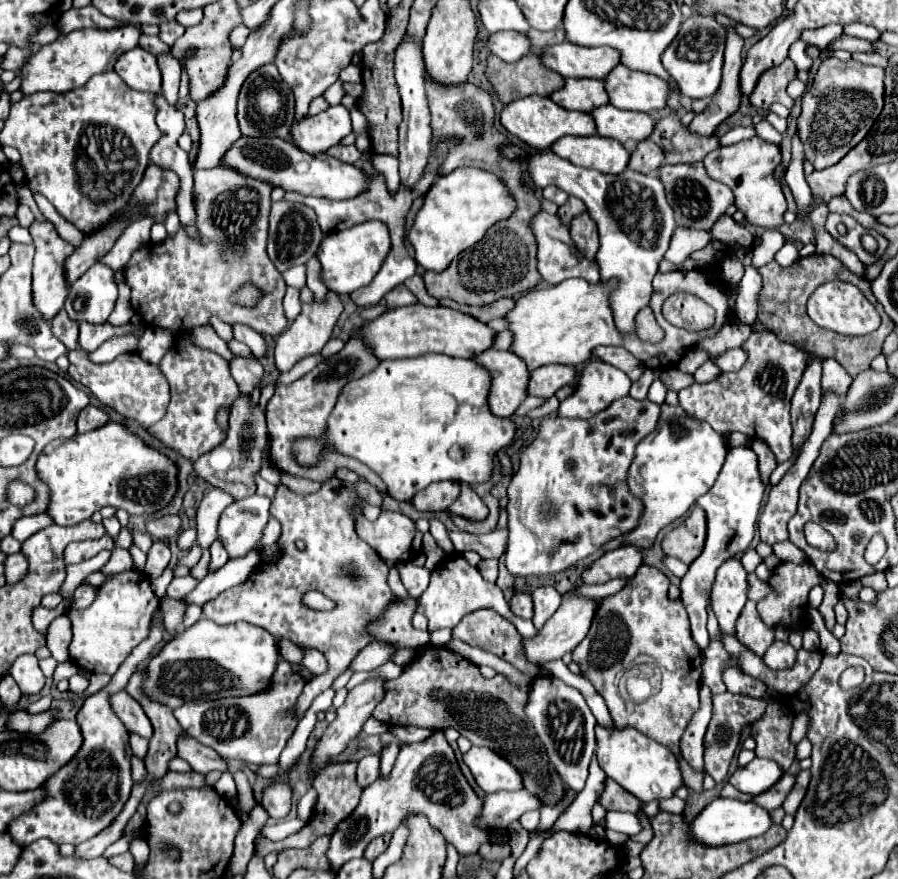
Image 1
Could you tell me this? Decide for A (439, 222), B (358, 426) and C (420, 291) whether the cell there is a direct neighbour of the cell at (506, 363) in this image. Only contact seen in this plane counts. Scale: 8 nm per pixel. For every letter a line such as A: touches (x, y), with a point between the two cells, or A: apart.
A: apart
B: touches (489, 389)
C: apart

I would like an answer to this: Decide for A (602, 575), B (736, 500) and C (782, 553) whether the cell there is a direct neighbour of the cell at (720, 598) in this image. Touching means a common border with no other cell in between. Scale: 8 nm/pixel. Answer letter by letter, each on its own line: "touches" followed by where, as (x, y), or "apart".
A: apart
B: touches (716, 572)
C: apart

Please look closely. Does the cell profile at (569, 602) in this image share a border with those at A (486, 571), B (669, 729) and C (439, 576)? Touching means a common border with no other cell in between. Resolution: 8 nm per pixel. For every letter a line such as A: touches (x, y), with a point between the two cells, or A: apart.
A: apart
B: touches (589, 627)
C: touches (532, 636)

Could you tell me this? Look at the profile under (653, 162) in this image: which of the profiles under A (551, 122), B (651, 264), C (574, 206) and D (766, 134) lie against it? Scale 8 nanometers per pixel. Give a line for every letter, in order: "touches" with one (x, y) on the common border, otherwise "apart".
A: apart
B: touches (641, 171)
C: apart
D: apart

